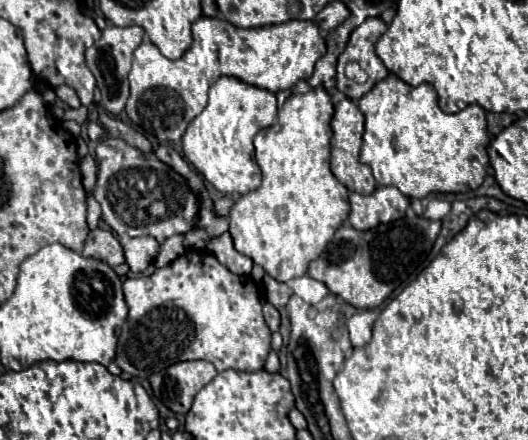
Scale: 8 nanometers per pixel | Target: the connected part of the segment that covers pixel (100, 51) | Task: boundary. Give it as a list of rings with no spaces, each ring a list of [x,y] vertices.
[[[108,26],[102,30],[102,36],[94,46],[86,50],[86,64],[90,72],[96,76],[98,88],[102,92],[102,106],[112,112],[120,114],[128,100],[128,72],[132,66],[132,52],[138,48],[138,44],[144,40],[144,30],[140,26]]]

